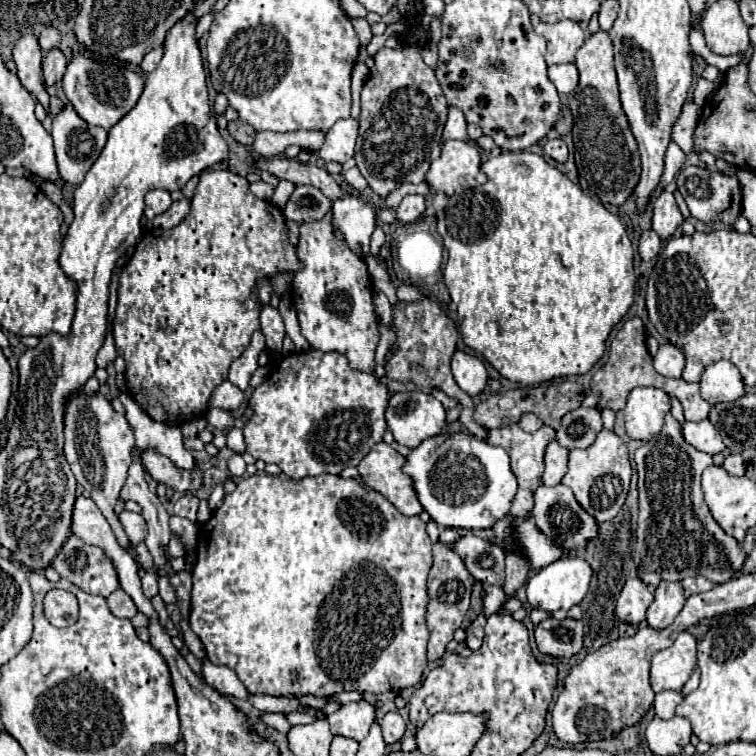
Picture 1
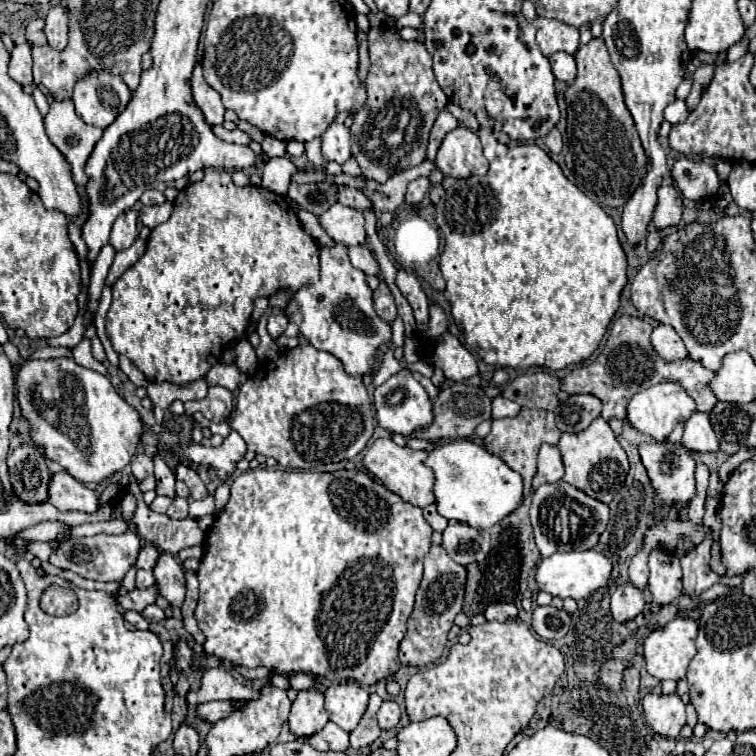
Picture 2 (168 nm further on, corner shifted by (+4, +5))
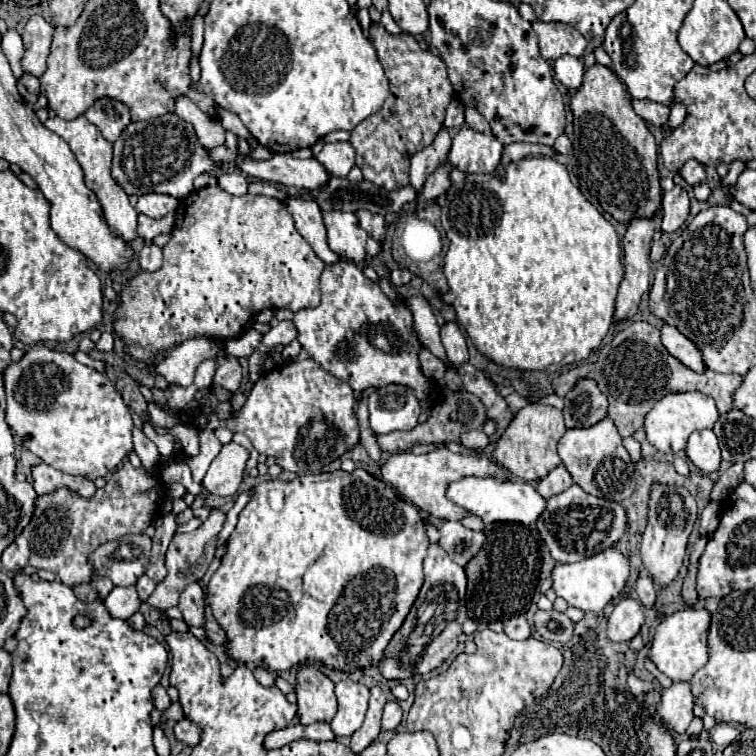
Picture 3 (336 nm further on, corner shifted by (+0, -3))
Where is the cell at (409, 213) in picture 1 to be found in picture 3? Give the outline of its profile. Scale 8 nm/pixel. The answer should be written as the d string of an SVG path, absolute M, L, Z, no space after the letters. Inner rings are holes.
M439 165L431 175L429 179L425 181L425 187L419 195L419 201L429 201L429 199L437 199L439 195L443 195L447 191L447 187L451 185L449 181L449 171L445 165Z

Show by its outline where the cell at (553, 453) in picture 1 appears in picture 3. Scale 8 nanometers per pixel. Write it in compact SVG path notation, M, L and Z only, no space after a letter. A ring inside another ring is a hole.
M557 465L553 471L549 471L549 473L539 481L537 491L539 491L541 497L549 499L549 497L553 497L553 495L569 489L571 485L573 485L573 481L571 481L569 471L567 471L563 465Z

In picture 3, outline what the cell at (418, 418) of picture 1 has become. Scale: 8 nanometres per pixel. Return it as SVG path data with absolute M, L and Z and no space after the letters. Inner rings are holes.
M387 385L375 389L369 399L369 425L375 435L391 431L409 431L417 425L421 407L413 391L403 385Z

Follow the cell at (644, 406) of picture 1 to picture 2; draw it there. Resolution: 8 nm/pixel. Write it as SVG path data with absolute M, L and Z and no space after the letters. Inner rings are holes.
M659 383L659 385L653 385L645 391L639 391L637 395L633 395L633 399L629 401L627 405L627 421L637 429L641 431L643 435L649 435L657 441L663 441L665 437L669 437L669 433L673 431L675 423L679 419L689 419L691 413L695 411L695 401L685 393L685 389L677 383Z

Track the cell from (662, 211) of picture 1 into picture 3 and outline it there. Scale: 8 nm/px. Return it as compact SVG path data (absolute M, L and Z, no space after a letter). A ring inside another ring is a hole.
M675 185L663 195L663 231L677 231L689 215L689 195L683 187Z

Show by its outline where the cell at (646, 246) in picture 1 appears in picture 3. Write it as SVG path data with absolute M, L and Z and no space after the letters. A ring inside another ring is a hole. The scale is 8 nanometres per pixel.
M657 231L657 233L655 233L655 237L653 237L651 261L653 261L653 263L657 263L657 261L661 261L661 259L663 259L663 255L665 255L665 245L663 245L663 241L661 241L661 231Z

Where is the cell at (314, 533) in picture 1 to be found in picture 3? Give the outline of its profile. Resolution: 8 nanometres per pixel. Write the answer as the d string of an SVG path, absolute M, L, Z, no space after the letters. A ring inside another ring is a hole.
M357 467L353 473L345 473L339 469L333 473L299 475L293 481L269 479L257 483L253 489L255 489L255 497L239 513L239 523L229 537L229 547L227 553L223 555L221 567L215 571L215 575L207 585L207 597L213 615L219 621L219 625L227 631L229 637L227 653L239 663L255 663L275 673L291 669L307 659L321 661L331 669L341 669L347 673L355 669L365 669L369 665L377 665L383 659L383 649L387 647L389 639L405 621L423 583L423 559L427 555L429 539L425 535L419 511L411 503L401 499L389 483L375 479L361 467Z

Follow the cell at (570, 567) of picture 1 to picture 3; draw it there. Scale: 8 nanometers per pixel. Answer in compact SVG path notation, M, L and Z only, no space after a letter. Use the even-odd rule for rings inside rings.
M609 547L589 559L557 565L551 573L551 579L553 579L555 593L563 597L569 605L581 611L601 611L611 599L615 599L623 591L629 579L629 559L619 549Z

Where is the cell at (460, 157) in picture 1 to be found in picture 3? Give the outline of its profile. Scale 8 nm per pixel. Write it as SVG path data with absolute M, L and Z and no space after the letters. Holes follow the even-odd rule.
M461 127L453 137L449 161L465 173L491 173L503 155L503 143L493 135Z

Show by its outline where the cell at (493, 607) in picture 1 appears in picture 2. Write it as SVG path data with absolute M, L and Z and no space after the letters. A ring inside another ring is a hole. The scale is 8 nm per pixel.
M493 603L493 605L489 605L487 609L485 609L485 617L489 619L489 621L505 621L505 619L509 619L509 617L517 617L519 613L517 613L517 607L513 605L513 603Z

